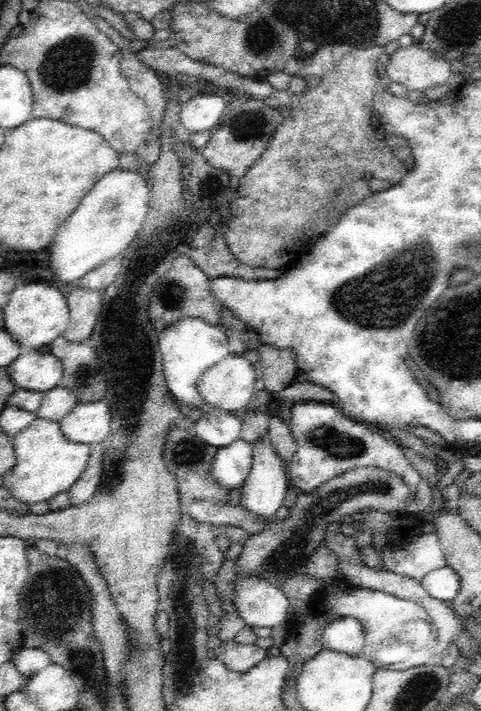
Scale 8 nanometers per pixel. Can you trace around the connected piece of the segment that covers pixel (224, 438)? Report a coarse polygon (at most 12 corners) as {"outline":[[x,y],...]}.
{"outline":[[223,409],[195,421],[196,434],[212,446],[239,438],[240,414]]}

